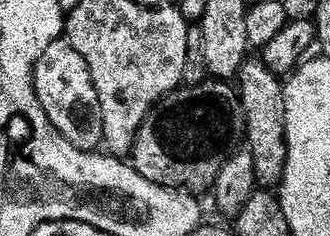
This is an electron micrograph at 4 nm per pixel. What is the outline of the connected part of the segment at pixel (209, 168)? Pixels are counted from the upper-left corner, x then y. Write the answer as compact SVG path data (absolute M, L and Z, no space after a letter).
M186 86L180 87L178 90L171 91L162 99L162 101L155 104L152 107L152 110L148 113L146 117L146 125L147 122L151 125L151 134L145 135L141 142L139 141L132 147L131 157L133 156L133 160L130 159L130 166L133 170L138 172L139 175L142 176L143 179L149 180L150 182L158 182L167 187L169 190L174 190L176 192L184 192L183 190L204 190L206 191L208 187L211 186L215 176L219 172L219 167L221 163L224 161L225 153L223 154L223 149L227 146L227 118L223 115L223 106L221 103L215 99L215 94L211 90L205 90L201 86L195 86L193 88L186 88Z

